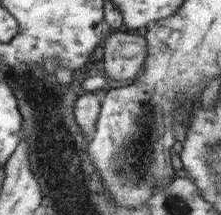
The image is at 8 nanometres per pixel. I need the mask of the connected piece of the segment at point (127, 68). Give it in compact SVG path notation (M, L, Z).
M119 31L106 39L103 50L105 73L115 81L136 78L148 56L145 37Z

